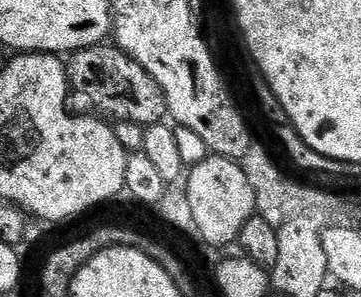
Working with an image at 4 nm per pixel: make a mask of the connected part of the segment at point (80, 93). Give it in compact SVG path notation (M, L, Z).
M100 45L74 52L67 63L67 78L72 112L114 121L116 124L140 123L143 129L168 118L167 98L161 85L157 85L151 74L120 51L118 46Z

